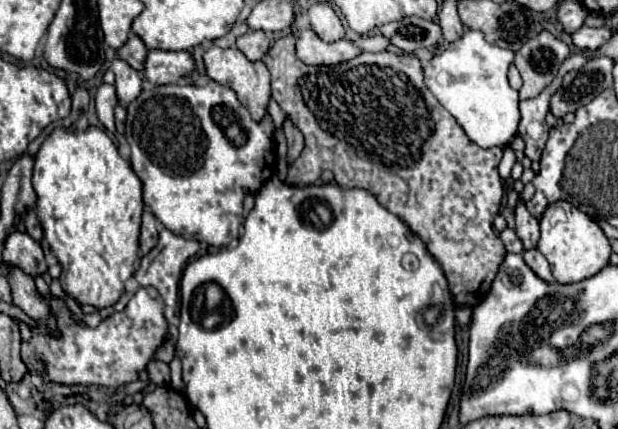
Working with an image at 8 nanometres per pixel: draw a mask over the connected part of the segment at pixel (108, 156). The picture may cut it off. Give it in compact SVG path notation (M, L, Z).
M88 127L82 133L74 133L74 131L68 131L68 129L56 129L56 131L52 131L48 135L48 139L42 143L42 147L40 147L38 155L36 155L36 167L34 167L32 185L34 185L34 191L38 195L36 211L40 215L40 223L42 223L42 229L44 229L44 239L50 245L52 253L56 255L56 259L60 263L60 269L62 269L62 273L60 273L60 287L64 289L64 293L68 297L72 297L80 305L92 305L96 309L112 307L124 295L124 283L132 277L134 263L138 261L138 235L140 235L140 217L142 217L142 183L136 177L136 173L132 171L130 163L124 161L118 155L118 149L112 143L112 139L98 127Z

